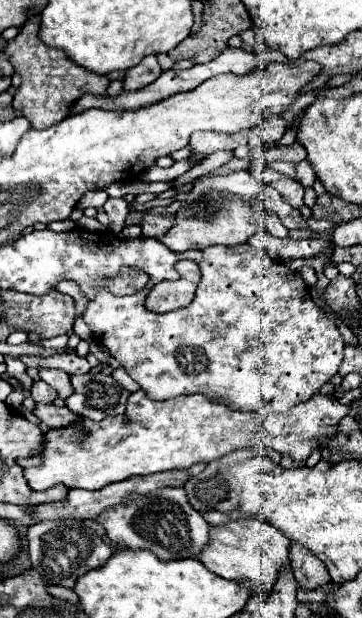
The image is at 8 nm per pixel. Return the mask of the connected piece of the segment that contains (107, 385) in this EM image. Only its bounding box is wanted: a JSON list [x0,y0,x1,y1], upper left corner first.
[66,374,130,420]

